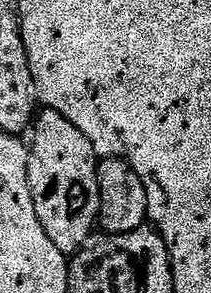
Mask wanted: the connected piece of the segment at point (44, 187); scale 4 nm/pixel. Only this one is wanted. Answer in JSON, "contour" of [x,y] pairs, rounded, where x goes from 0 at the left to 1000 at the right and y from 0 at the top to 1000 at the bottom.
{"contour":[[[213,379],[171,399],[175,468],[156,485],[147,481],[152,546],[137,560],[147,662],[166,676],[166,730],[185,730],[185,758],[204,758],[204,785],[223,785],[223,812],[242,812],[242,826],[261,826],[261,840],[280,840],[289,860],[341,867],[370,860],[422,823],[469,765],[479,734],[460,590],[469,536],[422,468],[393,457],[393,444],[365,437],[332,399],[294,382]]]}

